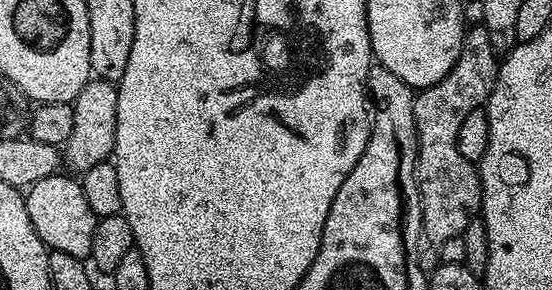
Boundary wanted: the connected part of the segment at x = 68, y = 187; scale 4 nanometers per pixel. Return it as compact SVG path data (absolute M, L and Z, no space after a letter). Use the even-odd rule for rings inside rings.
M58 172L28 187L25 207L27 216L31 216L31 224L45 247L85 260L91 252L91 236L95 232L98 217L91 212L91 204L87 204L87 196L83 196L80 181L68 176L73 177L68 173Z

